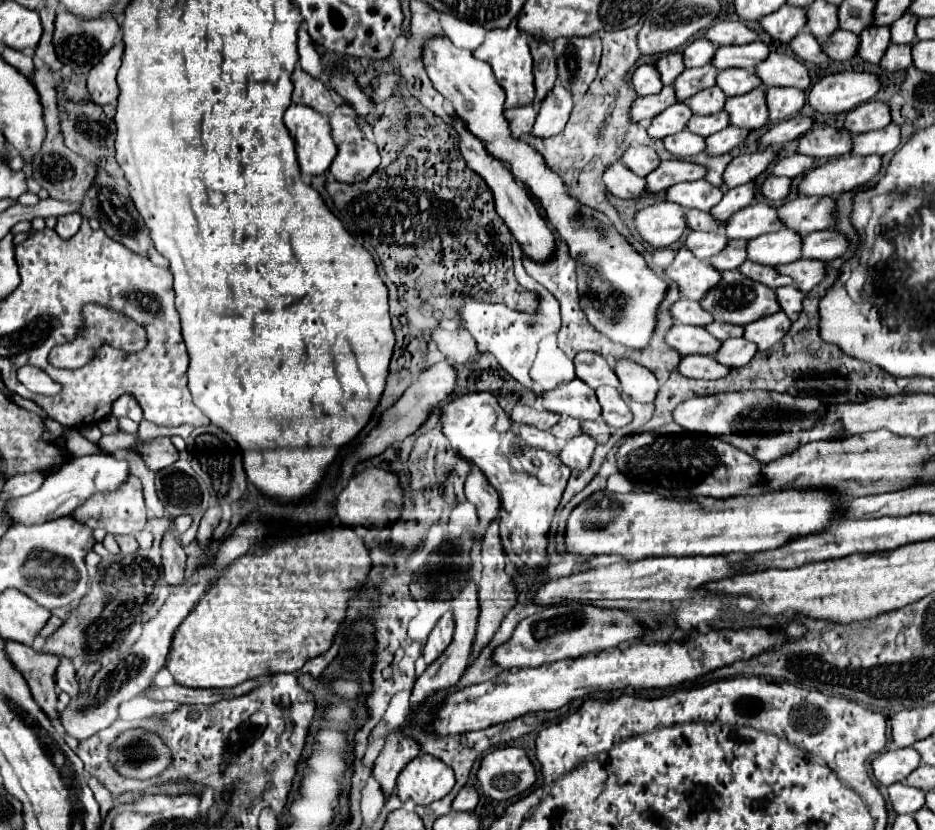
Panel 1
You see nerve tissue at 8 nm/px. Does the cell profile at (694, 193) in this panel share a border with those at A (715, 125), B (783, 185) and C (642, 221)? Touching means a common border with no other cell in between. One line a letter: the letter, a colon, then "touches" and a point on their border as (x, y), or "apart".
A: apart
B: apart
C: touches (675, 203)

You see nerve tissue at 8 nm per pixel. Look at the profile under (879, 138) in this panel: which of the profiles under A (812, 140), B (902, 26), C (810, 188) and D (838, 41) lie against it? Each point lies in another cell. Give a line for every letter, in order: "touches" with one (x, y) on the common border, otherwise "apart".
A: touches (853, 143)
B: apart
C: touches (867, 155)
D: apart

